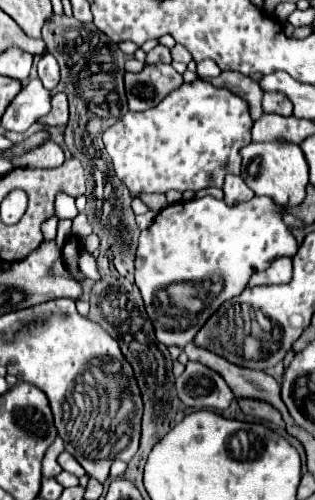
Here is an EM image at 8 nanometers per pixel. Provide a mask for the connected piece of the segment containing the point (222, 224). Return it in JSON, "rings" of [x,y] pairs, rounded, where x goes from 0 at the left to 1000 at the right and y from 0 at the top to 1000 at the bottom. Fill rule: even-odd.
{"rings":[[[651,390],[638,398],[606,398],[581,406],[530,410],[492,434],[486,450],[441,470],[435,518],[429,518],[429,566],[454,590],[467,626],[492,650],[492,670],[517,690],[587,694],[619,674],[619,662],[644,650],[644,626],[625,650],[594,658],[530,658],[498,642],[486,618],[486,590],[498,578],[530,574],[556,562],[638,566],[695,554],[708,566],[702,586],[670,602],[663,630],[721,598],[759,590],[784,574],[790,558],[816,542],[841,542],[873,518],[943,506],[943,482],[898,446],[898,414],[854,394],[803,394],[778,406],[721,410],[714,398],[683,398]]]}

